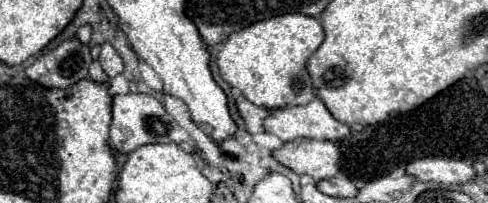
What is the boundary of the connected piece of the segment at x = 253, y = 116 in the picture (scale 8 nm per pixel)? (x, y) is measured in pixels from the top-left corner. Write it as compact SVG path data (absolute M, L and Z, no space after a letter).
M238 96L236 98L236 104L238 104L238 110L242 114L242 118L246 120L246 128L250 134L258 134L258 132L264 132L264 120L266 116L270 114L268 108L260 108L260 106L254 106L250 100L246 100L244 96Z

